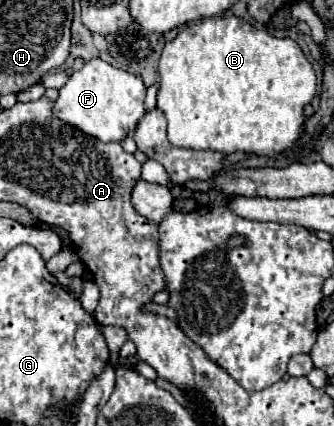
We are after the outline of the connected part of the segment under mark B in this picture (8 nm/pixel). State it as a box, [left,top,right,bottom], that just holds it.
[158,17,316,157]

